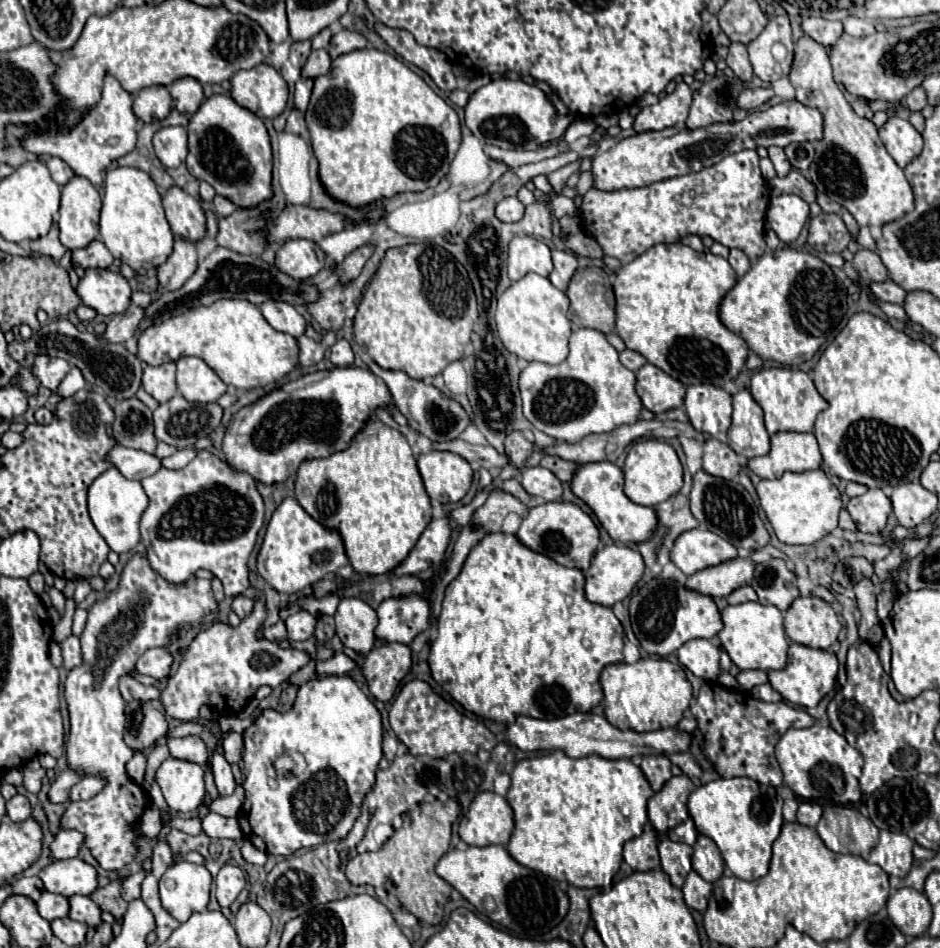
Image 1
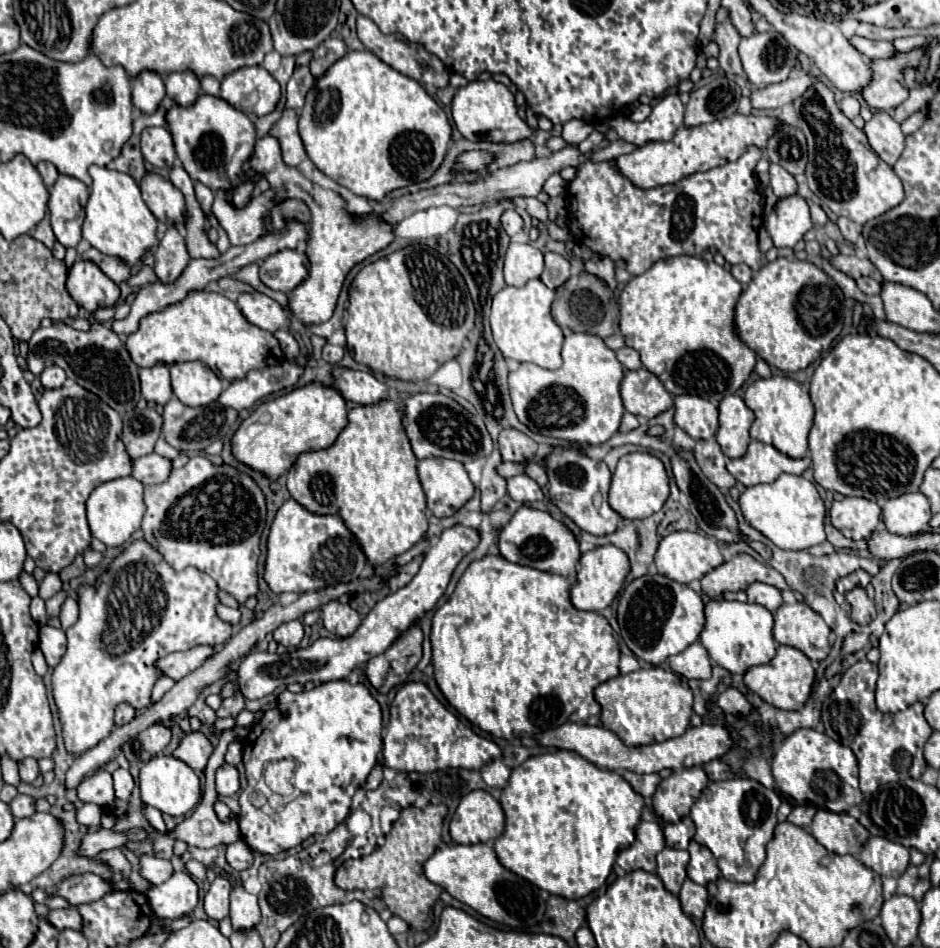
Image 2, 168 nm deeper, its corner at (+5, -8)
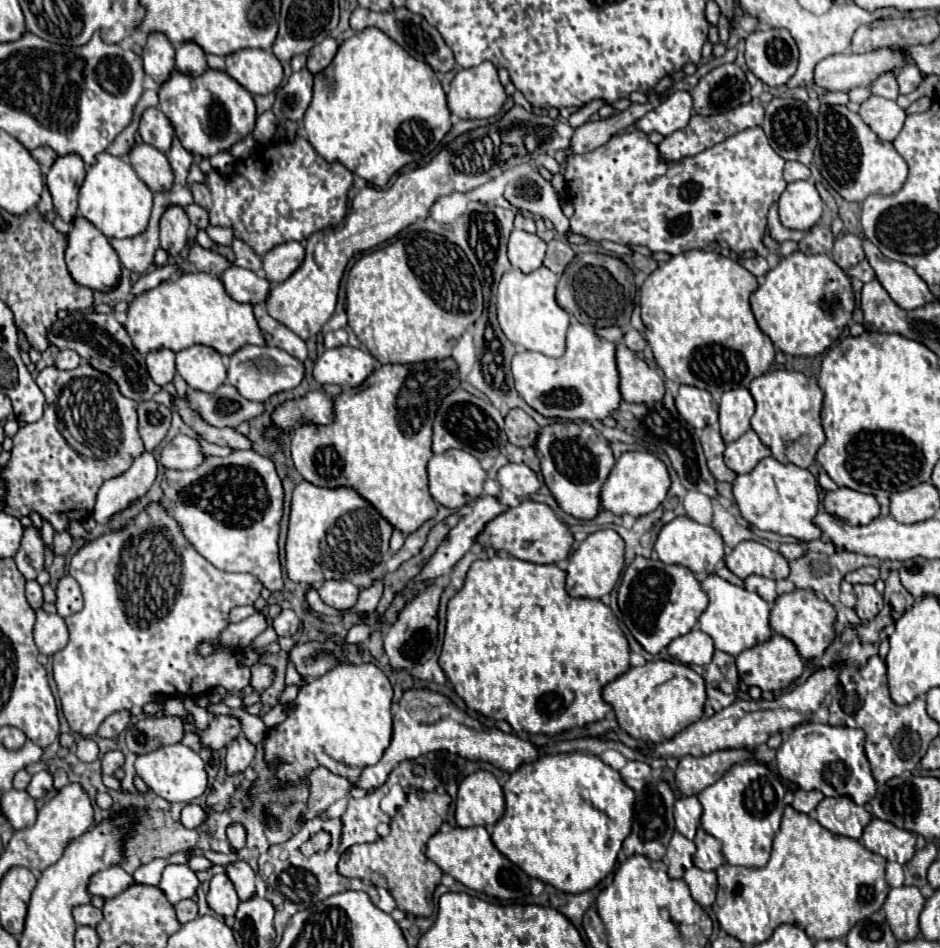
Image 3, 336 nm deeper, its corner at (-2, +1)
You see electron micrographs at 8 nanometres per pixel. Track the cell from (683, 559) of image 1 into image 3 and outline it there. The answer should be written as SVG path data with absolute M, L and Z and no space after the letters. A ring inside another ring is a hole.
M675 517L657 535L655 551L663 563L689 567L693 573L713 573L723 561L723 539L711 525L701 525L689 517Z

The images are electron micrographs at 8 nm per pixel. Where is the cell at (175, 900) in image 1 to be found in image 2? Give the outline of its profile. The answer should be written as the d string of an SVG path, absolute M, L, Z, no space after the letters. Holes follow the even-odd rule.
M174 872L166 882L150 888L148 902L156 916L176 920L194 914L198 892L200 888L188 872Z

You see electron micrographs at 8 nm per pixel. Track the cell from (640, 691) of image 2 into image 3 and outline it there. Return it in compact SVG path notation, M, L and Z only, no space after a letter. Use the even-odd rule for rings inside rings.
M661 659L661 661L649 661L643 667L631 667L629 671L625 671L621 677L611 681L603 689L603 699L613 707L617 721L619 721L619 727L625 733L629 733L637 741L657 745L657 743L673 739L677 733L681 733L683 729L687 729L689 725L699 721L703 717L703 705L705 705L707 695L705 695L703 677L697 675L689 665Z

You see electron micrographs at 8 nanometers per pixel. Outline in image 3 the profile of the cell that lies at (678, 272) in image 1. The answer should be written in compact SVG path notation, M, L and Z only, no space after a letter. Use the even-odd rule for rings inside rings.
M685 251L661 263L641 287L641 317L645 323L645 339L653 349L657 365L669 381L705 389L719 401L721 393L747 387L755 377L763 375L775 361L773 341L759 329L749 307L751 293L759 287L757 279L737 261L715 251Z

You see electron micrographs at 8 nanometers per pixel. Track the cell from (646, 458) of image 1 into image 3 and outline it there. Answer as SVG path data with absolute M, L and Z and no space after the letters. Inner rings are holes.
M627 451L619 457L619 461L615 461L615 467L611 469L607 481L601 487L599 499L601 499L601 507L611 511L613 515L633 515L633 517L641 517L647 515L651 511L655 511L661 501L667 497L667 489L669 489L669 473L667 467L661 459L657 459L651 453L641 453L641 451Z

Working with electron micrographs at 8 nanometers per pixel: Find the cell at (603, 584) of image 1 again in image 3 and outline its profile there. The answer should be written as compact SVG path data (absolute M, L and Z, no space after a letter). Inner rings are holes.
M601 529L587 539L583 539L569 555L569 565L567 565L567 593L569 597L585 597L585 599L601 599L603 595L611 593L615 587L621 569L623 569L623 553L625 553L625 543L615 533L613 529Z

